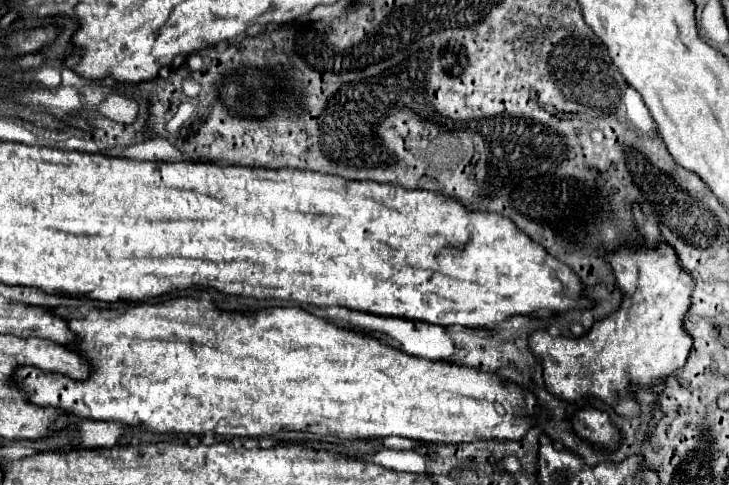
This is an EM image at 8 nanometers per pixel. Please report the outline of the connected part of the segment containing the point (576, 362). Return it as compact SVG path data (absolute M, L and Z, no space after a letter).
M638 207L636 219L640 231L644 231L644 247L622 247L608 255L608 263L624 291L620 309L594 323L590 333L582 337L552 337L546 329L538 329L530 335L530 349L542 361L544 381L550 393L568 401L576 401L582 395L596 395L614 405L614 409L624 417L640 415L640 405L626 391L628 385L652 385L660 391L662 379L684 367L692 349L692 339L682 327L690 303L692 277L686 271L680 271L672 247L658 243L660 229L656 219L644 217Z

